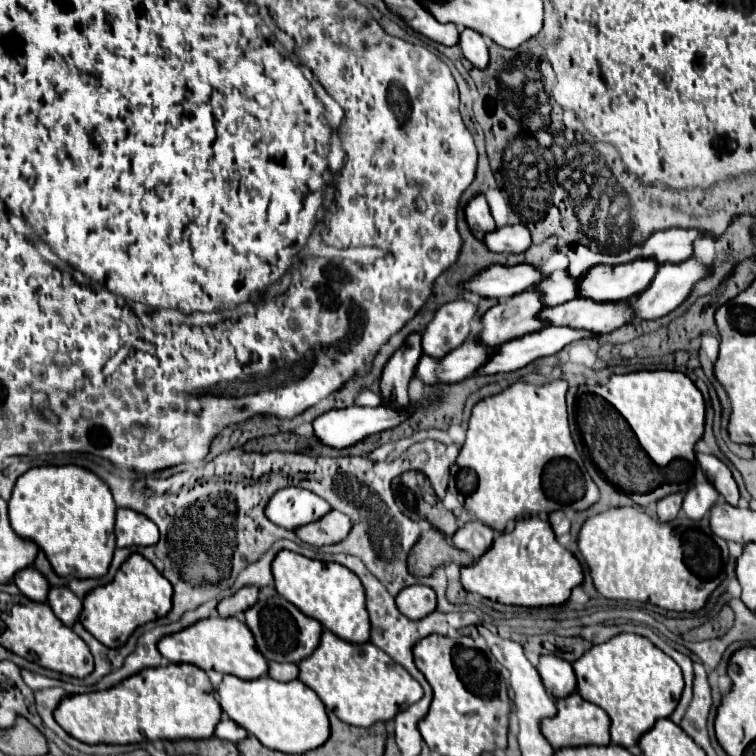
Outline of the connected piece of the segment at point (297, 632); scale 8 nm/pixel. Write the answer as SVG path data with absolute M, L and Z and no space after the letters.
M280 596L258 600L254 606L250 606L244 612L244 616L246 616L246 626L252 630L256 646L266 660L298 664L300 660L308 658L320 644L322 624L318 620L302 614L294 604L290 604L288 600L284 600Z

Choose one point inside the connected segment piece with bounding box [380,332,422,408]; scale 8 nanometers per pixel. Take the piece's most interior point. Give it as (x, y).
(397, 373)

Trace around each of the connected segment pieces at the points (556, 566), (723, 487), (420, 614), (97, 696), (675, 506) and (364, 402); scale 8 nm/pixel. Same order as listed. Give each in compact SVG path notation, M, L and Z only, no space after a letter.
M538 516L522 518L516 522L516 528L512 532L498 534L494 538L494 544L486 554L478 558L476 564L460 568L460 582L462 588L468 592L476 592L484 598L502 602L502 604L514 604L514 606L556 606L564 604L572 592L574 586L582 584L582 566L580 562L556 542L554 532L550 524Z
M698 452L696 458L698 458L700 468L702 468L704 474L708 476L708 480L714 484L714 488L724 496L724 500L726 500L728 504L736 506L740 494L738 494L738 484L736 484L736 480L732 478L732 472L728 470L728 466L726 466L722 460L718 460L716 456L712 456L712 454L702 454L702 452Z
M406 586L396 596L398 610L408 618L424 618L428 612L436 610L436 594L430 586Z
M168 664L146 668L102 692L64 696L54 710L54 720L86 744L132 744L144 738L208 738L214 734L220 714L222 708L204 670L194 664Z
M676 492L676 494L668 494L666 498L658 500L656 504L656 512L658 512L658 518L662 522L670 522L678 516L680 512L680 506L682 506L682 496Z
M364 390L364 392L356 398L356 406L378 406L378 404L382 404L382 400L378 398L378 394L368 392L368 390Z

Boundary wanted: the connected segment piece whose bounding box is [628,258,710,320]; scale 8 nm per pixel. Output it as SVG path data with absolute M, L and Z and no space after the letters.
M688 258L680 264L662 264L652 284L640 296L628 300L634 320L652 320L678 308L690 294L694 282L708 276L710 268Z

